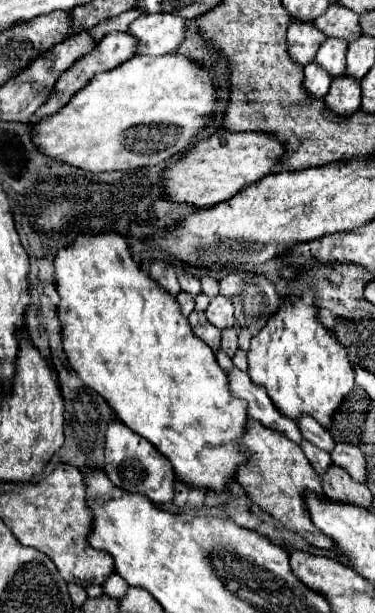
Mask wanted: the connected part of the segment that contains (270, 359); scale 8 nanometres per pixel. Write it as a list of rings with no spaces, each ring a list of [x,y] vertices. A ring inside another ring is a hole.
[[[312,287],[284,297],[278,311],[268,319],[248,349],[248,375],[256,385],[266,387],[278,411],[290,419],[308,413],[320,425],[330,425],[330,415],[354,387],[354,367],[346,347],[318,319],[316,293]]]

